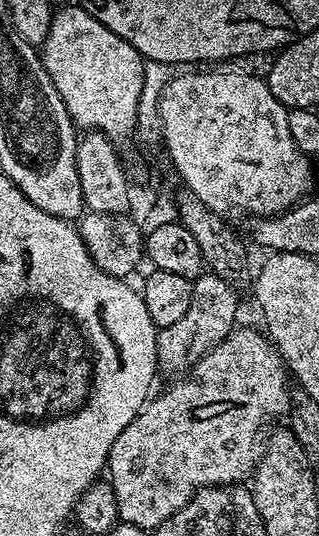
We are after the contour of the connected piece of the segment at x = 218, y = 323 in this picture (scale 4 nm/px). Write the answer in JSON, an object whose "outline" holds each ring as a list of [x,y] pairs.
{"outline":[[[205,271],[196,280],[192,281],[193,296],[190,297],[190,306],[186,314],[182,314],[179,322],[174,326],[166,326],[159,329],[156,334],[156,362],[161,373],[176,372],[172,374],[184,374],[207,354],[218,342],[222,342],[237,327],[236,320],[236,298],[238,292],[227,285],[222,278],[218,278],[212,271]]]}

